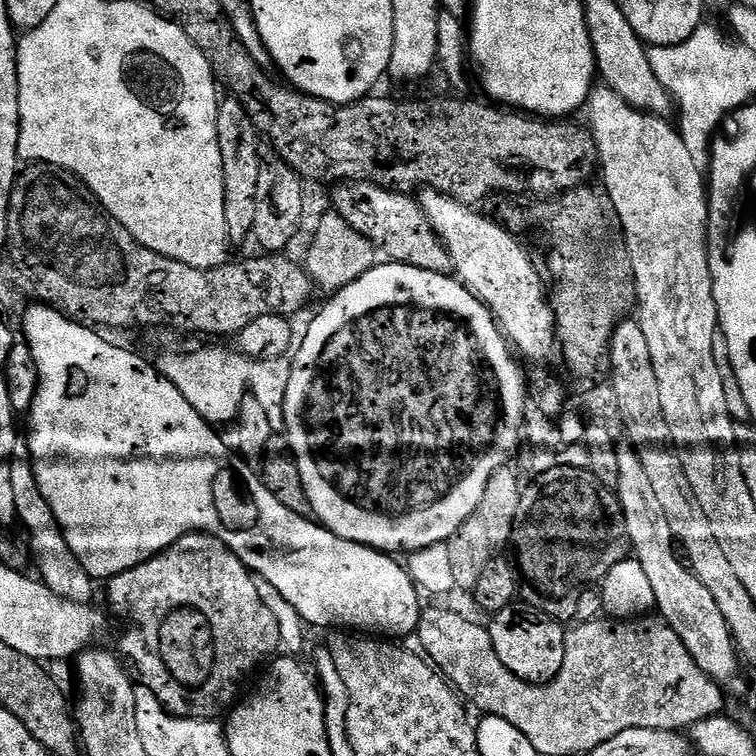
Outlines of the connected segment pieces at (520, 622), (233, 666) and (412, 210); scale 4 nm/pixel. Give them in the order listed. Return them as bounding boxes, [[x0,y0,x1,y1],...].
[[487,606,565,684],[106,532,281,720],[331,182,453,274]]

